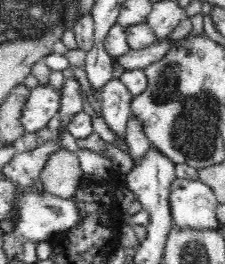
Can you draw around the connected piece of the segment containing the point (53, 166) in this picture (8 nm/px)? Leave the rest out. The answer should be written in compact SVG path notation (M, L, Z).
M57 148L48 155L46 164L39 171L38 180L41 181L47 192L65 199L69 199L83 179L83 170L77 152L63 148Z

